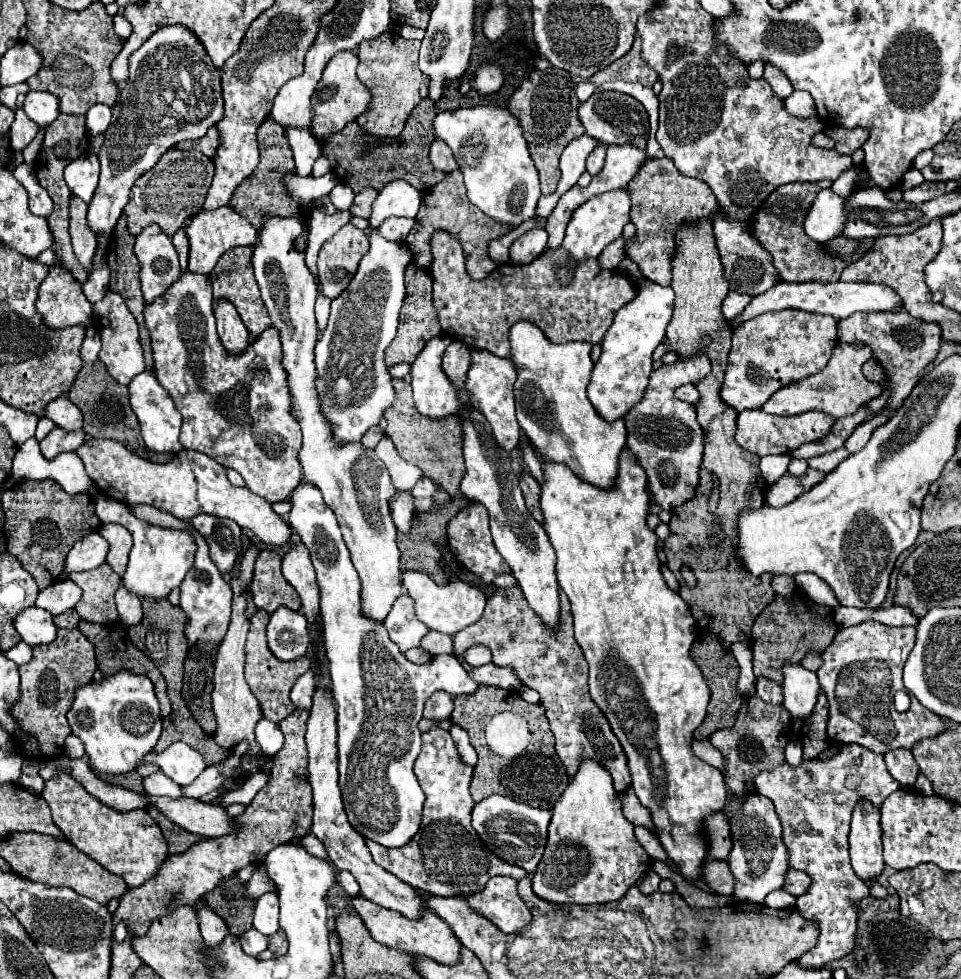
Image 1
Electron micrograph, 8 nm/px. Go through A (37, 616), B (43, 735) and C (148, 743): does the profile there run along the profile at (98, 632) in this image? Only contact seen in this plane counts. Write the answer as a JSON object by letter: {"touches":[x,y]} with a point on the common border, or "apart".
{"A":"apart","B":{"touches":[91,644]},"C":{"touches":[147,678]}}

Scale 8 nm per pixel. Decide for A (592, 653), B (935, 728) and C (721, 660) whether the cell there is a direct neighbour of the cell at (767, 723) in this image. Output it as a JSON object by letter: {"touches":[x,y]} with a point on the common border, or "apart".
{"A":{"touches":[725,784]},"B":"apart","C":{"touches":[733,725]}}

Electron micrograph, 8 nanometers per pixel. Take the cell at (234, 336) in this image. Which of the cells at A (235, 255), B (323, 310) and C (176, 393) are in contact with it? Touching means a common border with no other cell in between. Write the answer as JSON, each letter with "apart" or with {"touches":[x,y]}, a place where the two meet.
{"A":{"touches":[237,313]},"B":"apart","C":{"touches":[219,335]}}

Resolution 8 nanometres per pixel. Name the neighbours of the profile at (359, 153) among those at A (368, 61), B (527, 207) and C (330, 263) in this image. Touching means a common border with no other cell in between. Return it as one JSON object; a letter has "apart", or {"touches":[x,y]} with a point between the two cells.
{"A":{"touches":[389,136]},"B":{"touches":[432,126]},"C":"apart"}

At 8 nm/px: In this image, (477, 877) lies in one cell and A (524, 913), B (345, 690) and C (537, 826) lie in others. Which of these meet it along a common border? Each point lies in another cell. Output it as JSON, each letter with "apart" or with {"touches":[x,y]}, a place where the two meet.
{"A":{"touches":[487,881]},"B":{"touches":[422,804]},"C":{"touches":[487,846]}}

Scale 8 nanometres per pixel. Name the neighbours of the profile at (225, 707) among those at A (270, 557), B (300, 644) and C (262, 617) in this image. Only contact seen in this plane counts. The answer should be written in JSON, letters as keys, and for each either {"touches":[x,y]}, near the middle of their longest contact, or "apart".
{"A":{"touches":[253,569]},"B":"apart","C":{"touches":[244,672]}}

